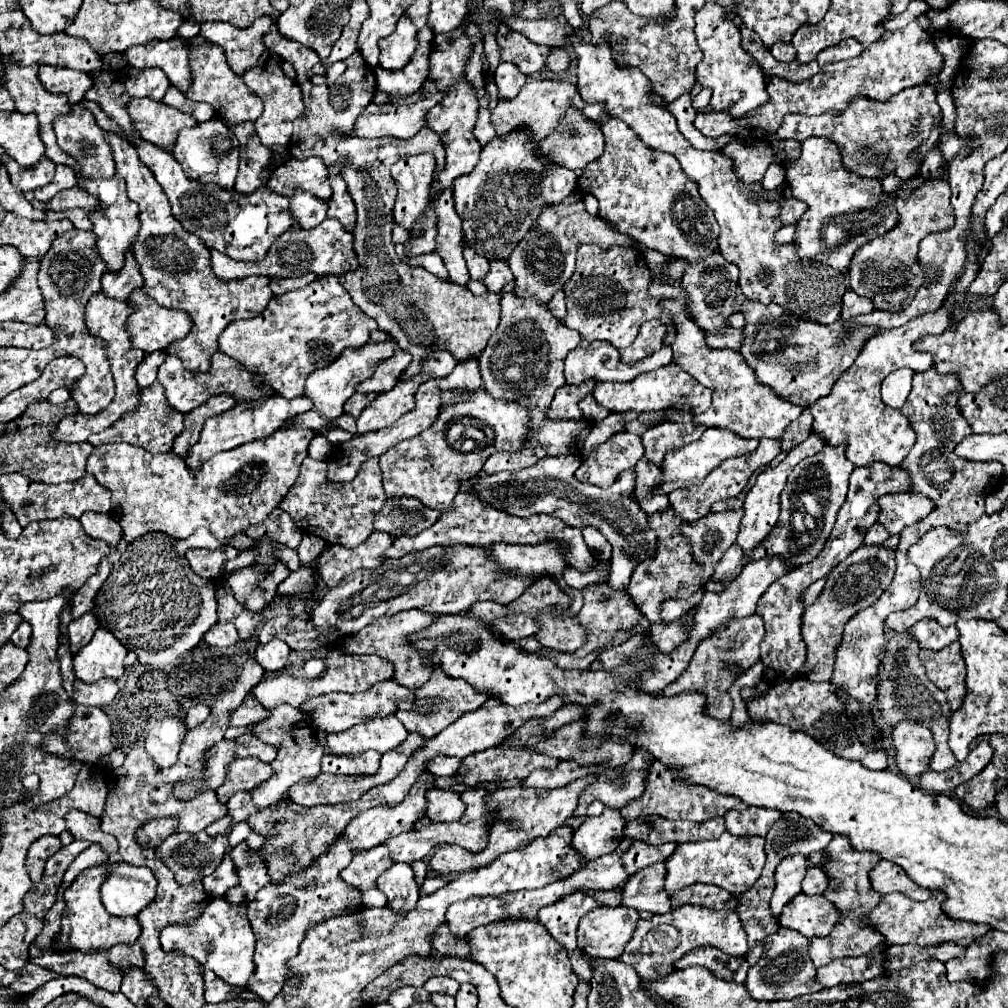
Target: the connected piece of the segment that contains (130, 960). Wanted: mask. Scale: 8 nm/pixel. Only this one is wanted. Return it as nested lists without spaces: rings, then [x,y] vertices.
[[[139,941],[135,945],[115,945],[109,951],[109,961],[123,971],[131,965],[143,967],[143,949],[139,949]]]

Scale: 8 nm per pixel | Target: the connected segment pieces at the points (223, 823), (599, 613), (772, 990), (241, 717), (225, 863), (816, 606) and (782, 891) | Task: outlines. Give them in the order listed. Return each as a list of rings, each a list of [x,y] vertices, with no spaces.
[[[225,815],[225,817],[221,817],[219,821],[215,821],[211,827],[207,827],[205,831],[207,831],[209,835],[219,835],[219,833],[225,833],[229,827],[231,827],[231,817]]]
[[[603,583],[603,585],[587,585],[583,589],[583,597],[585,597],[585,603],[583,603],[581,611],[575,615],[575,619],[579,621],[579,625],[585,625],[587,641],[585,641],[583,649],[575,651],[577,657],[585,657],[587,653],[603,647],[605,643],[609,643],[613,639],[615,631],[629,629],[639,619],[639,611],[635,609],[629,593],[627,591],[615,591],[607,583]]]
[[[779,927],[771,937],[767,937],[767,945],[763,949],[763,957],[757,961],[757,965],[749,967],[745,987],[757,1001],[777,1001],[777,999],[793,999],[805,993],[815,993],[821,989],[821,985],[815,979],[815,965],[807,955],[807,943],[809,939],[801,933],[795,933],[793,929]]]
[[[249,693],[243,699],[243,705],[239,705],[239,709],[231,711],[229,725],[231,727],[247,727],[247,725],[257,723],[263,717],[267,717],[267,709],[257,701],[257,697],[253,693]]]
[[[225,855],[221,865],[215,869],[215,873],[211,873],[203,879],[203,885],[211,897],[223,897],[227,889],[237,885],[237,873],[235,873],[235,867],[233,867],[229,855]]]
[[[861,545],[845,561],[841,561],[835,569],[831,569],[825,589],[821,591],[817,601],[811,603],[803,613],[801,633],[807,647],[807,661],[803,665],[801,677],[819,683],[831,679],[833,659],[843,639],[843,627],[855,613],[859,613],[859,609],[865,609],[867,605],[873,605],[877,601],[877,597],[891,583],[893,573],[895,573],[895,551],[887,551],[881,545]]]
[[[803,855],[785,857],[783,863],[775,871],[775,891],[771,897],[771,913],[775,919],[779,919],[781,909],[785,903],[801,893],[801,881],[807,869],[807,859]]]

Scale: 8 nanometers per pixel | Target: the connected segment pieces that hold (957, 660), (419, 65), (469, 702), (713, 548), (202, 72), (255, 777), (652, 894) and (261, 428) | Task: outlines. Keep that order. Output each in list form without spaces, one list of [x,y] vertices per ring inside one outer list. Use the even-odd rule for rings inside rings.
[[[955,641],[939,651],[923,649],[919,657],[927,669],[927,677],[945,693],[951,713],[955,713],[965,697],[966,665],[959,642]]]
[[[425,25],[423,29],[419,29],[417,37],[419,37],[419,45],[411,61],[403,69],[397,69],[397,71],[389,71],[383,67],[373,69],[379,91],[389,93],[393,97],[407,97],[421,87],[421,83],[429,73],[429,51],[431,51],[431,41],[435,33],[431,33],[431,29]]]
[[[433,669],[431,679],[427,681],[427,685],[421,685],[419,689],[413,689],[413,695],[419,697],[419,699],[425,699],[425,701],[433,701],[431,711],[425,711],[425,713],[419,713],[419,711],[399,711],[395,715],[405,725],[405,729],[409,733],[419,733],[419,735],[429,737],[429,739],[435,737],[445,727],[449,727],[461,713],[475,711],[477,707],[481,707],[489,699],[489,693],[475,693],[475,689],[471,689],[471,685],[467,685],[467,681],[459,681],[459,679],[453,679],[453,677],[447,677],[439,669]]]
[[[735,509],[735,511],[709,513],[699,521],[683,525],[683,537],[691,541],[691,551],[695,553],[695,561],[703,565],[705,571],[703,585],[707,585],[707,581],[711,579],[713,569],[723,557],[723,553],[735,543],[741,517],[743,509]]]
[[[203,41],[201,45],[189,45],[189,67],[191,67],[191,85],[185,91],[185,97],[191,101],[205,101],[211,103],[215,111],[219,111],[219,117],[223,123],[239,123],[239,121],[257,121],[263,113],[263,103],[259,97],[255,97],[243,79],[231,71],[227,65],[223,49],[217,45],[211,45],[209,41]]]
[[[255,757],[249,759],[237,759],[227,769],[225,783],[217,789],[217,797],[221,803],[227,803],[227,799],[241,789],[255,789],[255,785],[261,785],[271,777],[271,765],[263,763]]]
[[[655,863],[639,873],[635,873],[625,885],[623,885],[623,907],[633,907],[639,911],[651,911],[651,913],[669,913],[671,903],[669,895],[663,889],[665,879],[665,865]]]
[[[263,397],[259,401],[253,401],[253,403],[237,403],[235,407],[231,407],[227,413],[221,413],[217,417],[209,417],[203,425],[203,431],[201,431],[201,437],[195,445],[189,447],[187,451],[187,465],[195,471],[199,469],[205,461],[209,461],[215,453],[221,453],[221,451],[229,451],[233,447],[239,447],[247,441],[255,441],[255,439],[261,439],[261,437],[269,437],[273,431],[277,431],[285,421],[289,421],[291,417],[299,415],[299,413],[305,413],[311,409],[311,401],[307,397],[295,397],[291,401],[287,401],[285,397]]]

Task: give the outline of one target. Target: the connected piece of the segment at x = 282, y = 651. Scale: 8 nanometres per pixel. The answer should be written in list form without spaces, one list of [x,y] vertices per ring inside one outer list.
[[[269,641],[265,645],[257,645],[255,649],[255,659],[257,663],[265,669],[265,671],[277,671],[281,667],[287,665],[287,657],[289,657],[289,647],[283,641]]]

